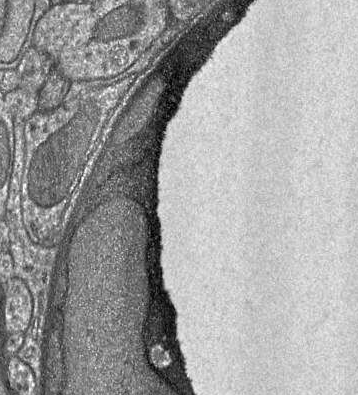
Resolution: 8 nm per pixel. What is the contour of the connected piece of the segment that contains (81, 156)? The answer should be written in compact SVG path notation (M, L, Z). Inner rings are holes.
M160 34L147 50L118 75L71 82L57 108L49 112L37 111L25 121L21 212L25 230L34 243L45 247L63 244L77 198L115 121L144 79L174 45L163 49Z

